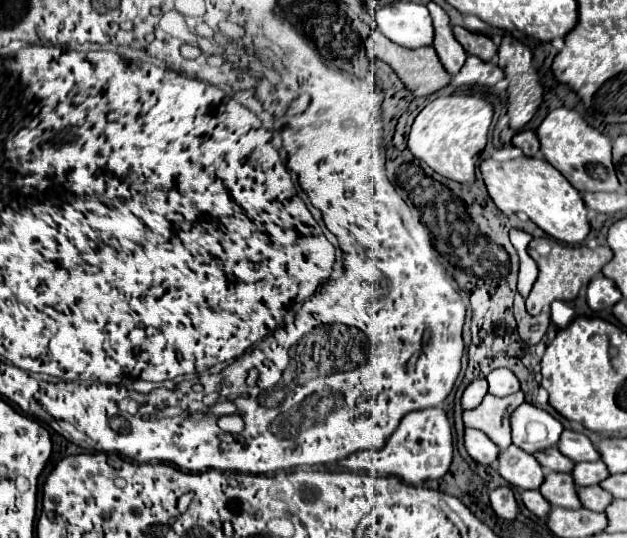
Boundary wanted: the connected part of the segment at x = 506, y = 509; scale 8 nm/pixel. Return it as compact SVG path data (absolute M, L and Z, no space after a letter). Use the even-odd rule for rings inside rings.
M499 487L499 489L491 491L489 493L489 501L491 501L491 507L493 507L493 511L495 511L497 517L507 519L507 521L515 519L517 501L515 501L513 491L509 487Z

